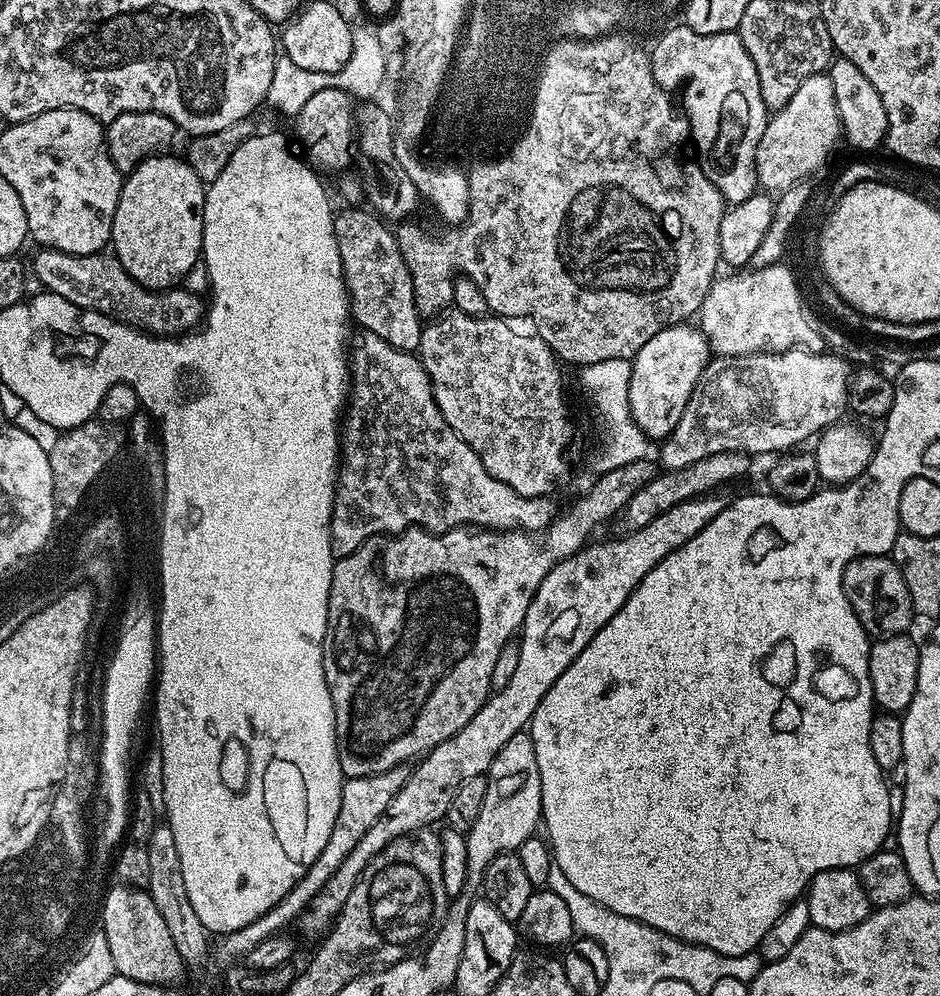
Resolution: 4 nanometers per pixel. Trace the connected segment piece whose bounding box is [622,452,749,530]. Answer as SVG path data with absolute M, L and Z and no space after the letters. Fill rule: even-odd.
M723 452L714 456L707 456L702 462L694 462L689 468L675 468L673 470L661 471L630 502L625 506L622 513L625 529L641 528L646 526L658 514L666 514L670 506L678 506L684 500L690 500L698 496L706 496L713 493L719 484L724 484L727 480L736 480L739 476L744 476L748 472L749 457L742 452Z

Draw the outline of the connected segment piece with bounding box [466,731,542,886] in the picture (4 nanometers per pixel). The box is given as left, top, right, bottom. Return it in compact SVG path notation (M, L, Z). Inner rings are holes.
M527 731L519 732L494 758L486 773L488 785L478 822L467 832L468 882L475 886L481 883L486 866L503 852L515 853L522 842L529 840L541 827L542 786L538 774L538 758L534 754L534 741Z

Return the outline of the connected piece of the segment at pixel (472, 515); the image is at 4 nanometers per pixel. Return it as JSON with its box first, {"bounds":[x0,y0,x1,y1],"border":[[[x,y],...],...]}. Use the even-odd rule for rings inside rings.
{"bounds":[330,331,558,557],"border":[[[361,331],[359,335],[350,348],[350,395],[342,417],[336,505],[330,526],[333,557],[354,554],[373,536],[405,532],[407,528],[449,532],[451,528],[471,526],[498,532],[543,532],[558,515],[555,499],[523,496],[510,490],[506,482],[498,482],[482,466],[482,458],[442,418],[432,383],[419,359],[411,352],[399,352],[372,332]]]}

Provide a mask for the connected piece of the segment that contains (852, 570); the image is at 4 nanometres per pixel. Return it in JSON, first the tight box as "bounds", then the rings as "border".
{"bounds":[844,555,914,637],"border":[[[891,555],[860,556],[850,561],[844,571],[844,593],[869,637],[905,635],[914,621],[910,590],[906,590],[900,568],[892,561]]]}

